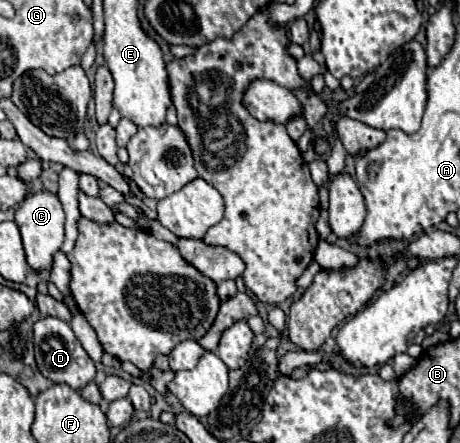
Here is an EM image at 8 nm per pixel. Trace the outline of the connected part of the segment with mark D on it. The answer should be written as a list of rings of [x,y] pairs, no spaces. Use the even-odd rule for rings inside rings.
[[[40,318],[34,324],[34,348],[36,348],[36,362],[38,362],[38,370],[50,378],[52,382],[58,384],[68,384],[74,390],[84,388],[90,380],[94,380],[96,368],[94,362],[90,360],[90,356],[84,352],[82,344],[78,342],[78,338],[74,336],[72,328],[68,322],[60,320],[60,318]]]

